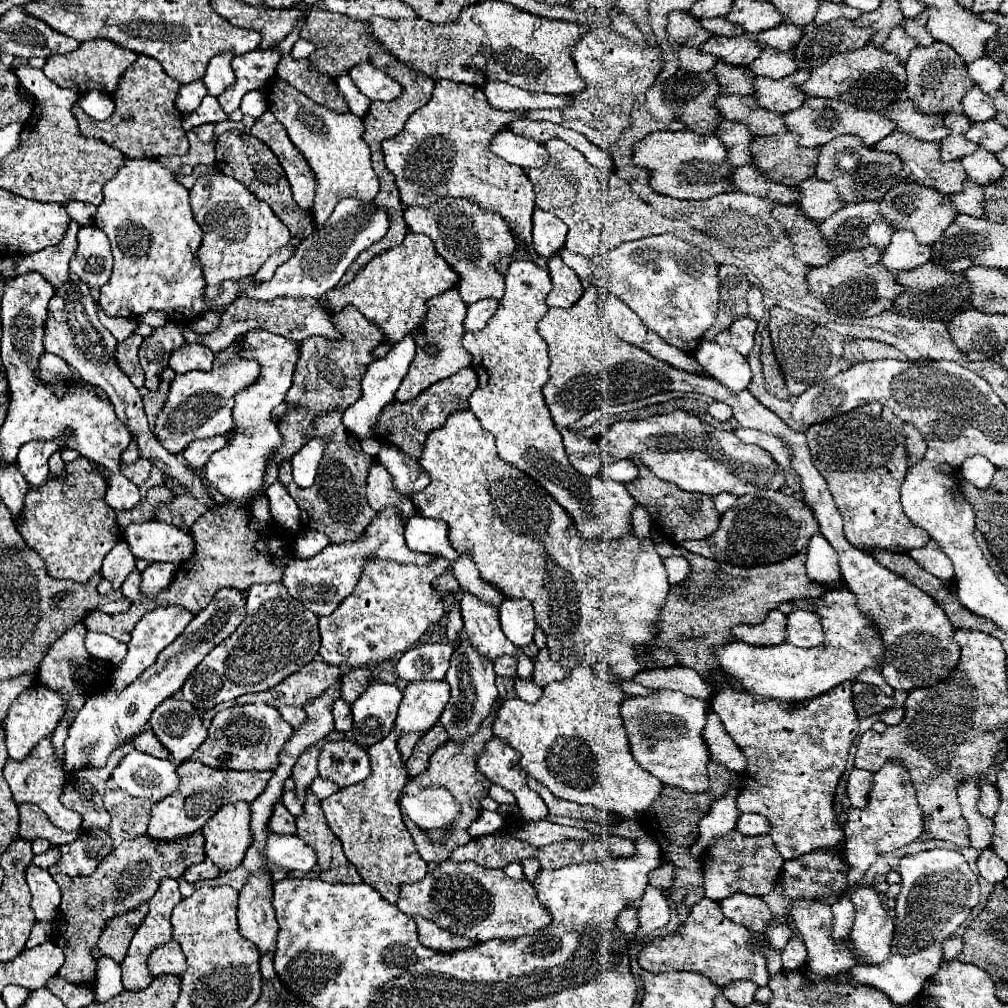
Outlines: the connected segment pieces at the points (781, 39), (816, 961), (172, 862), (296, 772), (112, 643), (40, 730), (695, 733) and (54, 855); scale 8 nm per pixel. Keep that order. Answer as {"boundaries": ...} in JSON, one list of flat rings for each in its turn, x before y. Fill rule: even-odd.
{"boundaries":[[[780,24,778,28,770,28,766,32,760,32,756,36,756,40,760,42,762,48,774,48,774,50,780,50,780,52,788,52,794,44,798,44,800,36,802,36,800,28]],[[812,902,812,904,804,904,804,906,796,904,790,912,790,918,794,920,796,928,804,936,806,950,808,950,806,964,814,974,818,974,818,976,838,976,838,974,844,974,850,968,854,968,854,956,852,956,852,952,848,952,848,940,844,940,844,944,832,944,832,940,828,940,828,928,832,928,830,906,826,906,822,902]],[[194,832,194,836,184,836,184,840,176,840,172,844,156,844,146,836,140,836,134,840,124,840,116,850,110,852,110,856,106,856,98,864,92,876,72,878,56,874,54,882,62,890,62,904,58,918,66,922,64,932,52,936,52,942,60,946,66,956,66,962,58,970,58,976,76,986,92,984,96,972,92,948,96,946,100,934,104,932,106,922,118,914,136,910,154,896,158,884,164,878,180,878,188,866,202,862,204,858,206,858,204,836,200,832]],[[332,732,328,738,324,738,320,744,314,744,312,748,308,748,300,758,298,762,294,764,294,770,292,770,292,780,294,780,294,794,304,794,310,786,310,782,318,776,316,772,316,764,318,764,318,752,322,748,324,742,330,742,330,740,338,740,338,738,344,738,340,732]],[[88,632,86,634,86,650,94,656,107,662,123,660,127,654,128,646,122,642,116,642,112,636]],[[36,682,32,688,24,690,10,706,6,722,4,722,4,732,6,732,6,746,8,746,8,756,14,760,24,760,34,744,38,744,44,736,52,734,60,718,64,716,64,698,58,690,52,690,40,682]],[[654,690,648,696,626,698,620,704,620,714,624,728,628,732,632,756,636,762,654,774,662,784,682,788,690,794,700,794,708,790,708,760,710,752,704,740,704,724,708,714,708,704,684,696,674,690]],[[52,846,48,852,44,852,44,854,38,854,38,856,34,856,34,864,36,866,40,866,40,868,50,868,50,866,54,866,58,860,60,860,60,848,56,848,56,846]]]}

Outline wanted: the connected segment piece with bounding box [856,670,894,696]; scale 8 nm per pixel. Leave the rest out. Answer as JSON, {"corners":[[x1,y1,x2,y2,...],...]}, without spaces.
{"corners":[[862,670,858,676,856,676,858,682,866,682,866,684,872,684,872,686,878,686,886,696,894,696,894,688,884,680,884,676,878,672,878,670]]}

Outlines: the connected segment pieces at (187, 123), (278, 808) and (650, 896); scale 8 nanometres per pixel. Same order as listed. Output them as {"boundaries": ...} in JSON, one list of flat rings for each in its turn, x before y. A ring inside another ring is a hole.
{"boundaries":[[[206,96,206,98,202,100,202,104,200,104,194,112,190,112,188,116,184,116,182,128,184,128,184,130,194,130,194,128,200,126,200,124,208,124,208,122,216,124,216,122,222,122,222,120,226,120,226,118,228,118,228,116,220,110,218,100,216,100,214,96]],[[278,800,274,804,274,810,272,810,272,816,268,820,268,828,272,832,278,832,278,834,294,834,296,832,296,824,294,824,294,816,284,808,284,804]],[[646,886,646,892,640,900,640,908,638,908,638,930,634,932,638,942,644,942,648,938,652,938,652,934,656,934,660,928,664,928,670,920,670,906,666,896,662,896,660,890,656,890,654,886]]]}

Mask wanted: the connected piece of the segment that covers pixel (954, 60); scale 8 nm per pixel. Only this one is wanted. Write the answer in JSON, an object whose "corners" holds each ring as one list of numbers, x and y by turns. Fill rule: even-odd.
{"corners":[[934,42,928,48,914,48,906,62,906,94,914,102,916,112,922,114,948,114,958,108,962,96,974,86,966,72,966,62,948,46]]}

